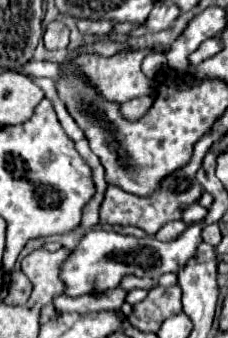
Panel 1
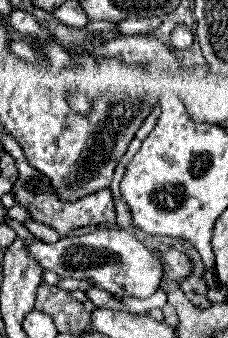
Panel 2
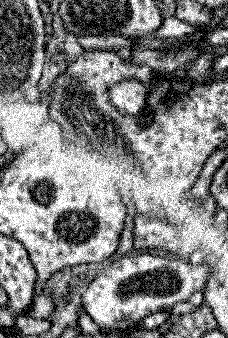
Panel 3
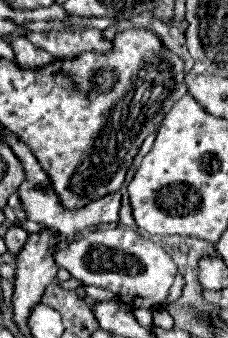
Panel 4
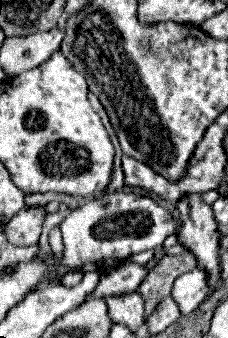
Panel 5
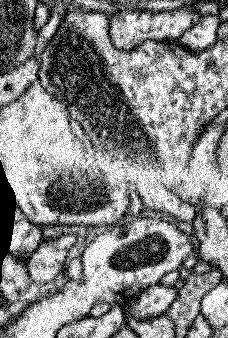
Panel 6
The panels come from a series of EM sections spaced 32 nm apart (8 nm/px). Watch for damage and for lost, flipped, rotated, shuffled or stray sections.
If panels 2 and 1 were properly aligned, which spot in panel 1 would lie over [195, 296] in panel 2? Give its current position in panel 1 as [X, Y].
[22, 296]

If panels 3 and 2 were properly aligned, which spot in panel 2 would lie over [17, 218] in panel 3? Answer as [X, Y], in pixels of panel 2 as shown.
[226, 187]

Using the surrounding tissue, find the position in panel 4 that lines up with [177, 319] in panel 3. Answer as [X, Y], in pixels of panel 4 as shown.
[81, 295]

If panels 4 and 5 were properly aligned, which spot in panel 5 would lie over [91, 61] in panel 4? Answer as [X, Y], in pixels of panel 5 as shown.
[160, 26]

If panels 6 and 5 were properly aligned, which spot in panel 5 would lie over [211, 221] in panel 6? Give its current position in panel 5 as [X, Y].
[194, 204]

